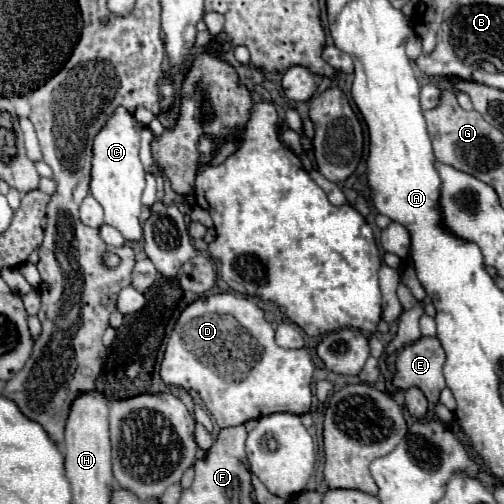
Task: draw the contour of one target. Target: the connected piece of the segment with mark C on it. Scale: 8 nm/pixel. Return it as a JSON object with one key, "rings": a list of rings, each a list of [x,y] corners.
{"rings":[[[118,108],[94,140],[90,192],[102,204],[106,224],[114,226],[130,242],[142,240],[142,226],[140,226],[142,202],[140,198],[144,190],[146,172],[142,168],[138,150],[140,150],[140,126],[126,108]]]}

